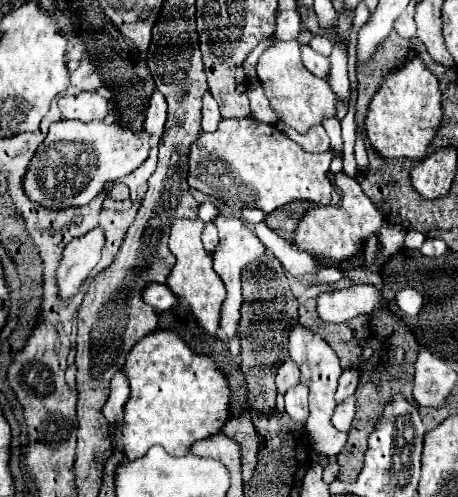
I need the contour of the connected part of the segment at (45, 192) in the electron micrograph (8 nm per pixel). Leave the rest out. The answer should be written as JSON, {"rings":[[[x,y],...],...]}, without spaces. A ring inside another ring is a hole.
{"rings":[[[60,120],[50,126],[50,132],[36,150],[36,156],[32,158],[24,178],[24,190],[34,202],[54,210],[66,206],[84,206],[104,190],[106,182],[134,172],[148,158],[150,134],[146,130],[134,132],[120,122],[108,124],[96,120],[82,124],[82,132],[88,136],[80,138],[78,120]]]}

